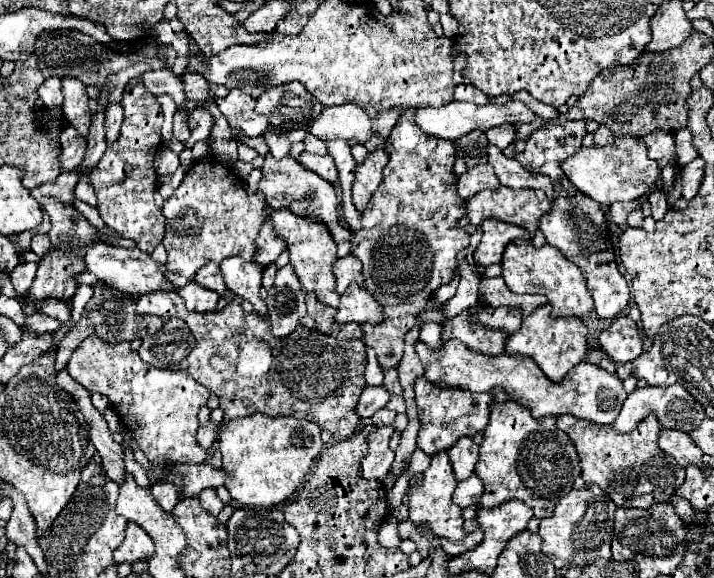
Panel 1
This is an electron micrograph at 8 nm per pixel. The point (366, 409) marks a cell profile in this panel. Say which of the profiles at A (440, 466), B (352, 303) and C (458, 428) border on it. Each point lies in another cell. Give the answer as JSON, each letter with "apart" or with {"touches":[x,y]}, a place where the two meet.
{"A":"apart","B":"apart","C":"apart"}

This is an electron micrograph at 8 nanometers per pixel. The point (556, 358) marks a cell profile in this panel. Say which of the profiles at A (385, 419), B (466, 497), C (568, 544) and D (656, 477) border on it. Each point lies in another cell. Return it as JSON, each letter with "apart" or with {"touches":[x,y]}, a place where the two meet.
{"A":"apart","B":"apart","C":"apart","D":"apart"}

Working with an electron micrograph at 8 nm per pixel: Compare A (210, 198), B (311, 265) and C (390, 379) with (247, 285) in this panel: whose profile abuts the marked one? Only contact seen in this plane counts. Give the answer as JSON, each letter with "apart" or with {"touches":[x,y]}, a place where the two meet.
{"A":{"touches":[238,256]},"B":"apart","C":"apart"}

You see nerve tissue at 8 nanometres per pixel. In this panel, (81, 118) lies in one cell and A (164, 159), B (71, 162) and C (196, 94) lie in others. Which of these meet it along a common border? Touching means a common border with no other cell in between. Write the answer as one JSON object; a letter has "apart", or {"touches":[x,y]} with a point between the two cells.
{"A":"apart","B":{"touches":[76,131]},"C":"apart"}

